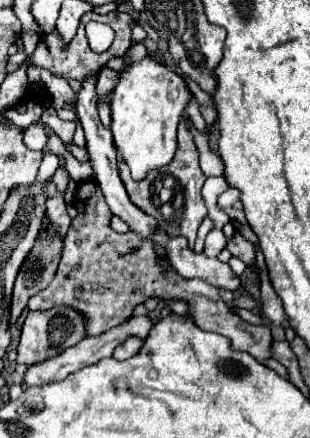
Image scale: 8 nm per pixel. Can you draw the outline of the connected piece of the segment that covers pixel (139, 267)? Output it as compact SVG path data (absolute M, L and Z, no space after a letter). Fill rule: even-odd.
M83 182L79 186L95 186L95 190L87 200L77 204L81 210L71 222L65 236L65 250L59 262L59 270L53 282L29 300L29 310L51 310L53 306L73 308L85 318L85 334L97 336L125 322L133 314L133 308L137 304L143 304L147 298L183 300L189 306L187 314L201 330L227 336L233 348L249 352L259 362L271 358L269 348L273 338L267 326L251 326L237 314L231 314L213 286L201 280L185 280L177 276L171 266L167 268L167 272L161 272L161 266L157 266L153 260L153 248L149 248L149 244L145 244L135 234L117 234L109 228L109 220L113 214L109 212L105 198L101 196L101 188L97 188L95 182ZM75 288L81 288L79 300L73 298Z

